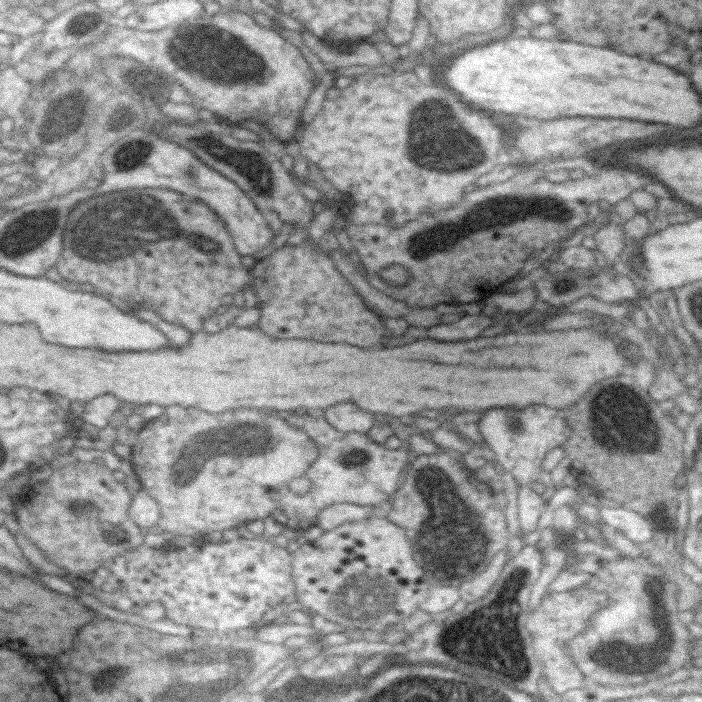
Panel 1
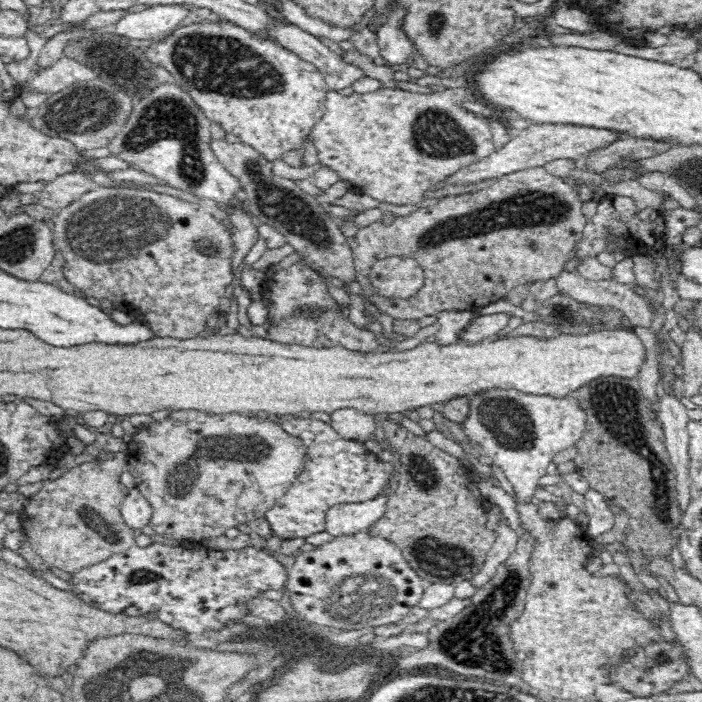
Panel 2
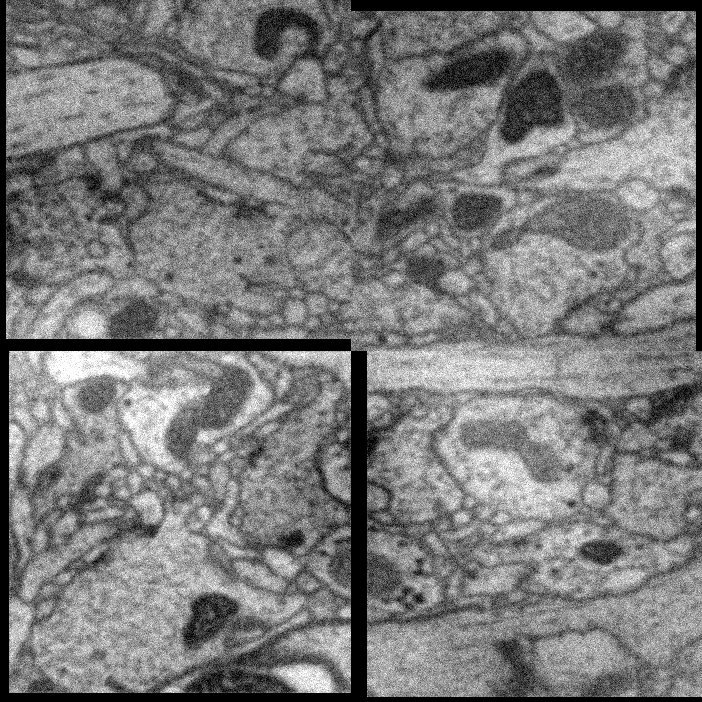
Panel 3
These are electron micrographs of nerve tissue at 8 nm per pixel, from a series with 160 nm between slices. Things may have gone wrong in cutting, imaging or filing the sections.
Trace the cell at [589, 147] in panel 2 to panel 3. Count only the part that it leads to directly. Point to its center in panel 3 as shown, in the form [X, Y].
[250, 184]

